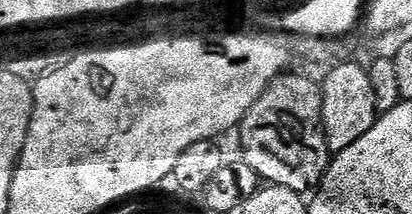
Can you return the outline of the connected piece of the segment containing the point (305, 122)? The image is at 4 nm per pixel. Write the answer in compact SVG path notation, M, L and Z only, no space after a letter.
M301 72L293 73L282 73L257 97L241 121L239 133L243 161L255 168L262 183L291 188L305 196L321 185L331 151L321 123L320 85L305 79Z

